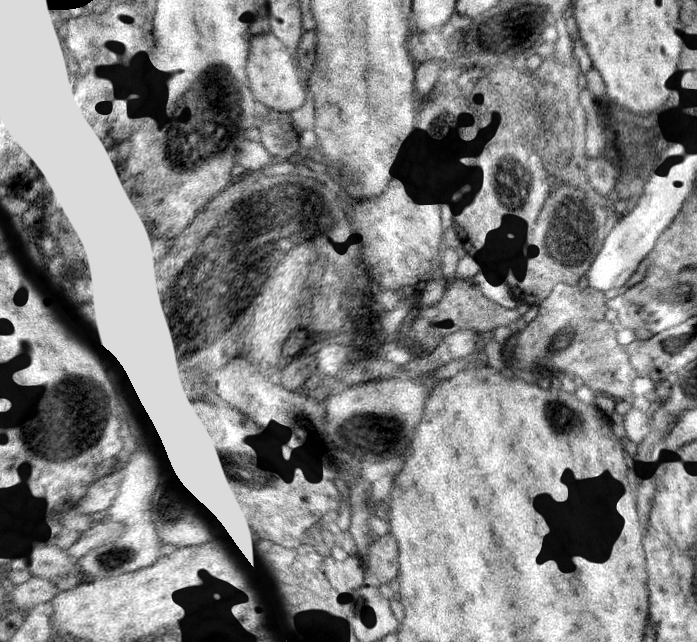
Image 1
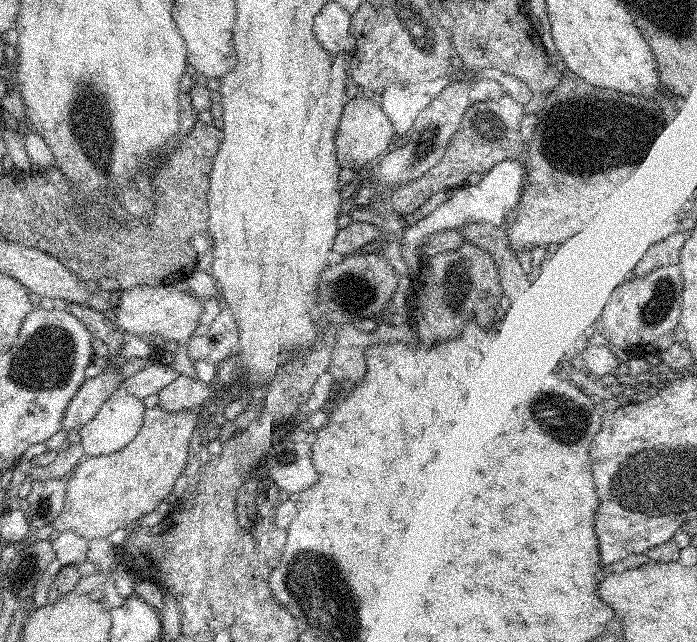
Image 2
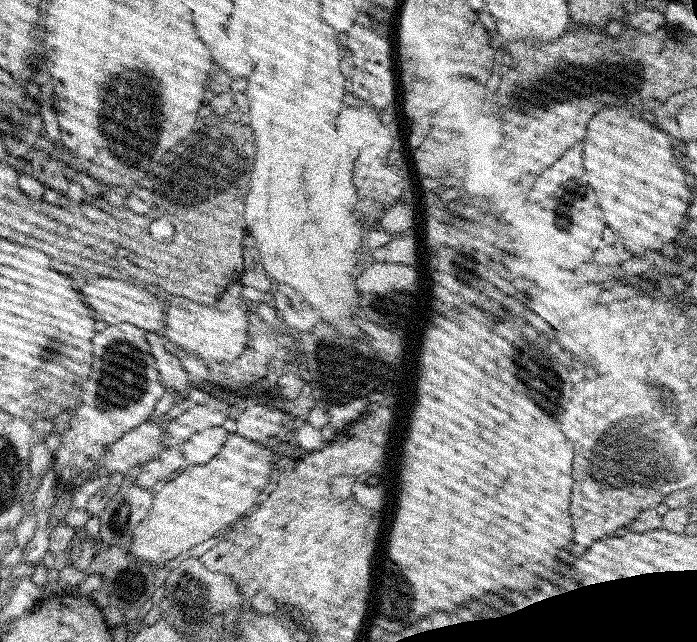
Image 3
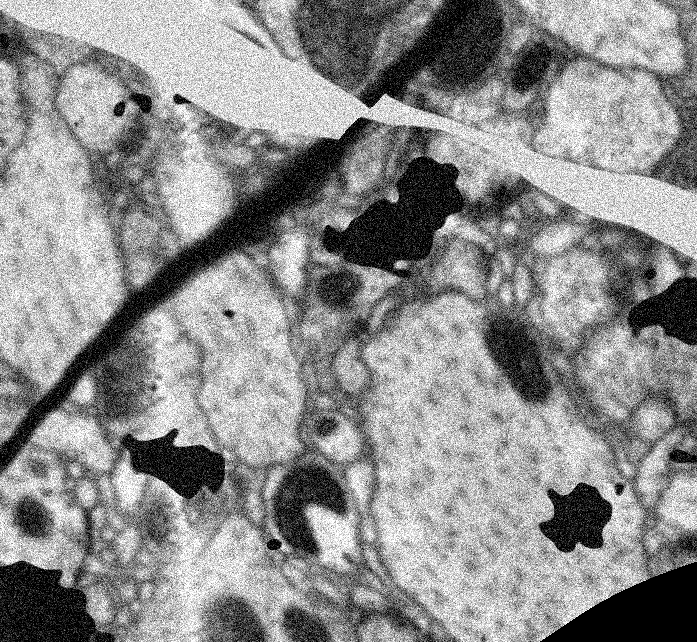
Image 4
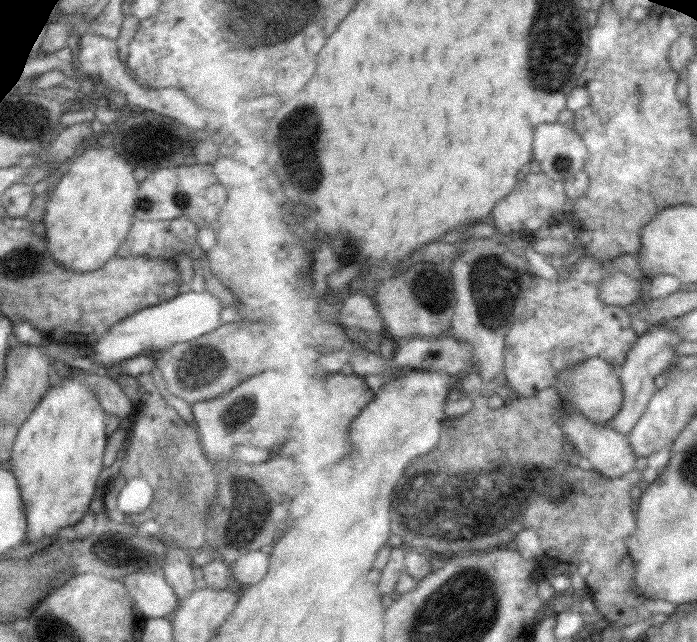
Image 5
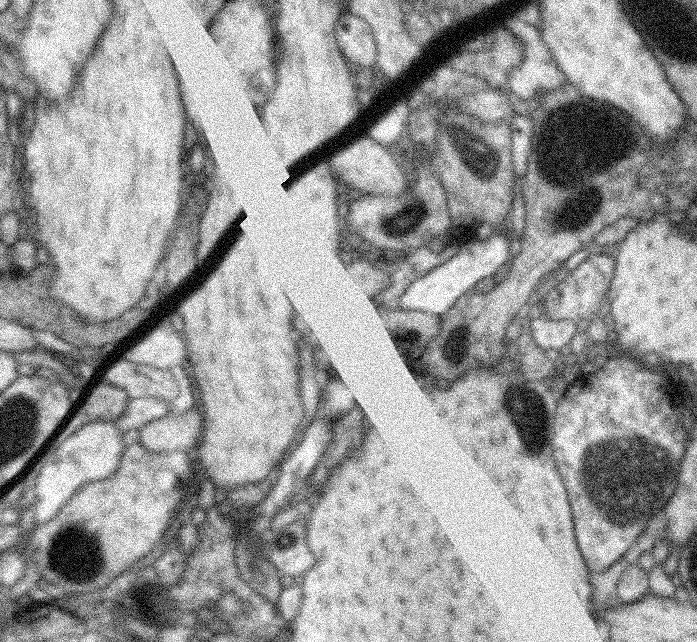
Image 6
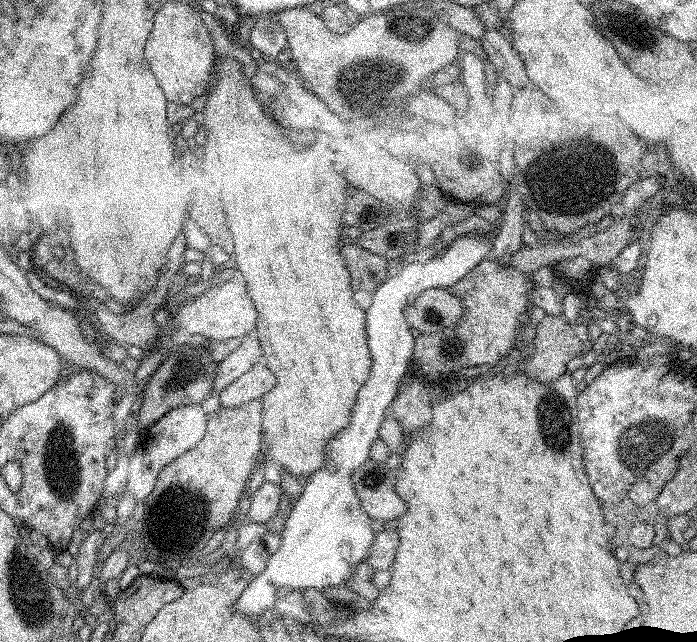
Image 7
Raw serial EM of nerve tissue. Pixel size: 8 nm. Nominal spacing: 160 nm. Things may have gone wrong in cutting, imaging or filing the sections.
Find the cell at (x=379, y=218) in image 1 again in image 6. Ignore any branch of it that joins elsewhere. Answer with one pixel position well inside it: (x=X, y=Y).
(x=359, y=163)

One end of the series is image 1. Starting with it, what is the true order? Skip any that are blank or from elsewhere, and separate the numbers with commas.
1, 5, 3, 2, 6, 7, 4

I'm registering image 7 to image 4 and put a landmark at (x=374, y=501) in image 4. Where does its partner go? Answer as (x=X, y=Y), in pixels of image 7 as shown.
(x=400, y=554)

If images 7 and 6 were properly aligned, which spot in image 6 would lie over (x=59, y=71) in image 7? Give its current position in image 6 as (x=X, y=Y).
(x=81, y=49)

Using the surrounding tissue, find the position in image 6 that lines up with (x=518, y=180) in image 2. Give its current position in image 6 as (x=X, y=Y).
(x=522, y=220)

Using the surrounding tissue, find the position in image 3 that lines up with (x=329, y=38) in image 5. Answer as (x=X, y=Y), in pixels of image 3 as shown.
(x=570, y=463)

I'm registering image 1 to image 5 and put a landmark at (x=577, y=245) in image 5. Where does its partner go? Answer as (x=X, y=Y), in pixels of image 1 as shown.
(x=307, y=541)

